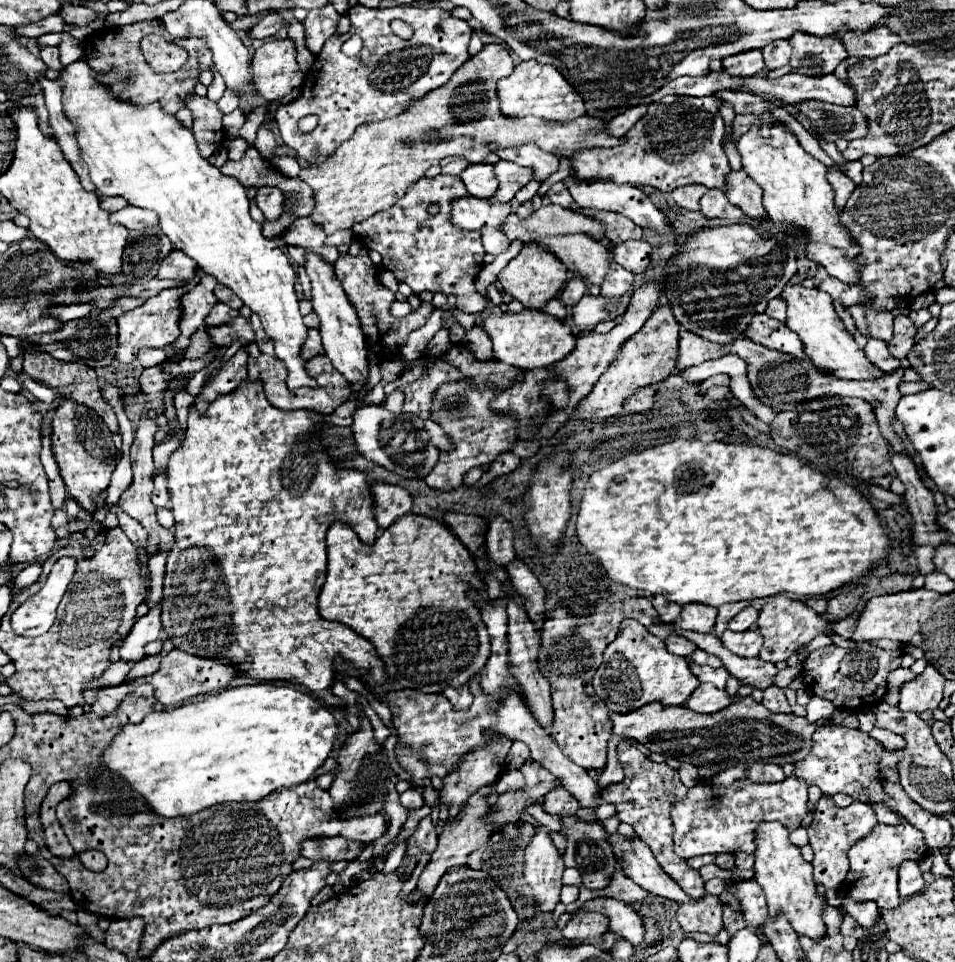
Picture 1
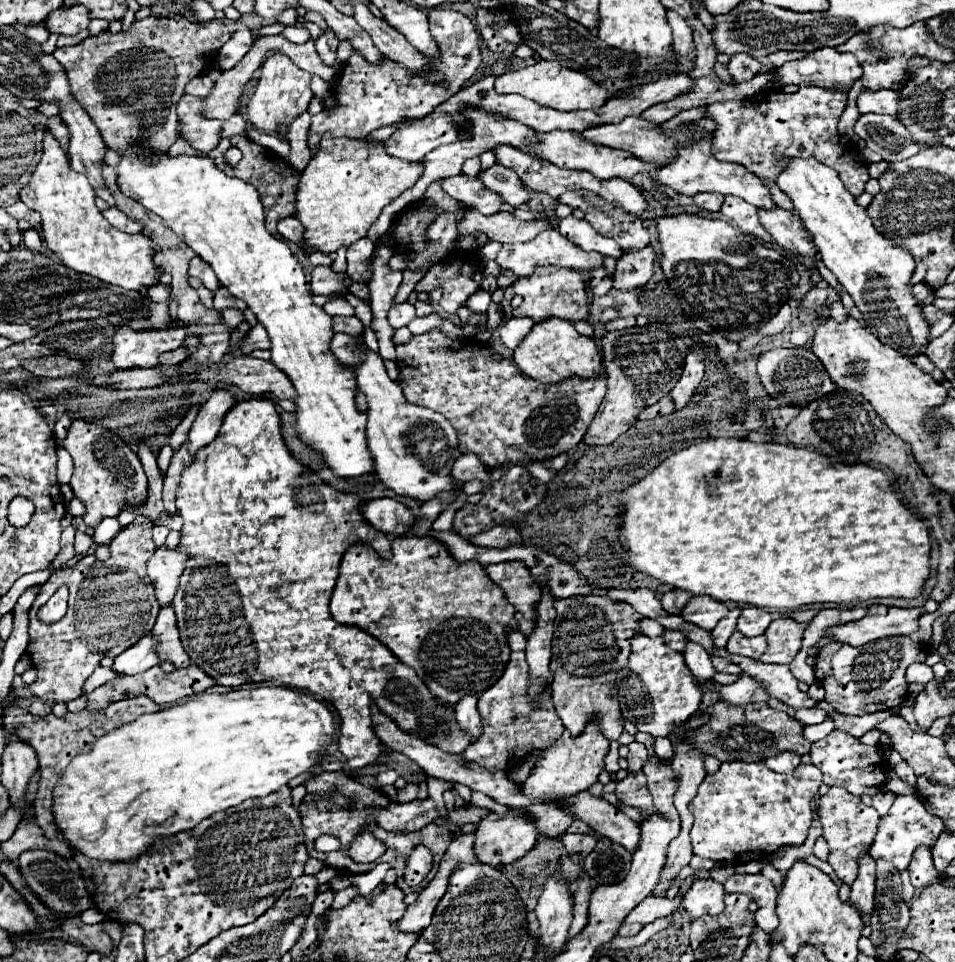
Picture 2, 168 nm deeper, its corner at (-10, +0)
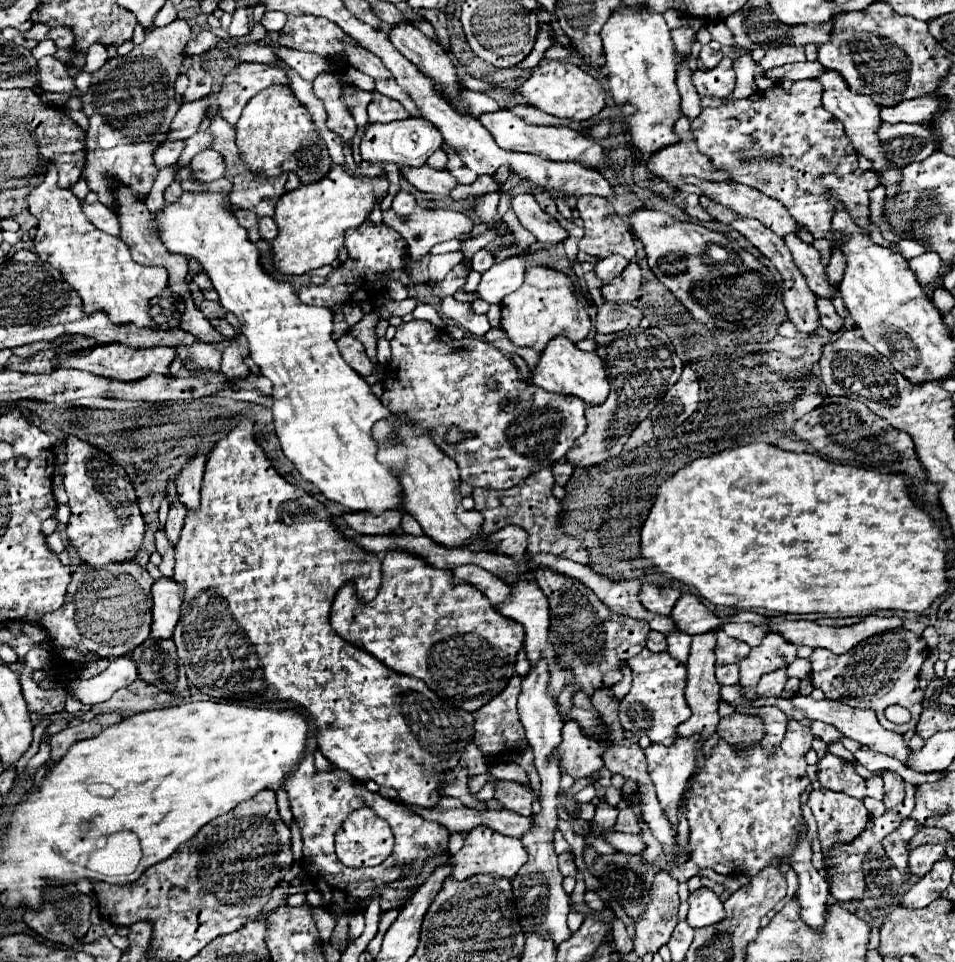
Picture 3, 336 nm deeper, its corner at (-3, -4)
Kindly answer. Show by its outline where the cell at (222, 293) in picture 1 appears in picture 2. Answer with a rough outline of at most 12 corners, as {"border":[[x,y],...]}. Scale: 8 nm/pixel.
{"border":[[228,288],[214,292],[214,308],[246,310],[246,304],[234,298]]}

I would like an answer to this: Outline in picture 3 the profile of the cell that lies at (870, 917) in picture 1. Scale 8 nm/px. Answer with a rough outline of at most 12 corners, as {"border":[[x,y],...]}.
{"border":[[904,782],[905,798],[895,810],[869,820],[867,830],[831,852],[835,900],[865,894],[863,860],[873,844],[907,818],[915,786]]}

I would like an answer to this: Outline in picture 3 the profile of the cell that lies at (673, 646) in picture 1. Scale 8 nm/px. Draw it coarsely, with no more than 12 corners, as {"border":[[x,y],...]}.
{"border":[[649,632],[647,648],[665,652],[667,638],[661,632]]}

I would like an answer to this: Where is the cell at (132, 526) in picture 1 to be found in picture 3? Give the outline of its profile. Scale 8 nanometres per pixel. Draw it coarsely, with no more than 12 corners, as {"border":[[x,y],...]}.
{"border":[[165,576],[151,586],[151,636],[171,638],[181,592]]}

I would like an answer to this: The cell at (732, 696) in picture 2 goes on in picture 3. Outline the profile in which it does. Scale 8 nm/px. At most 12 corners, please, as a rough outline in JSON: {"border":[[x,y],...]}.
{"border":[[785,670],[763,674],[755,686],[757,698],[781,696]]}

